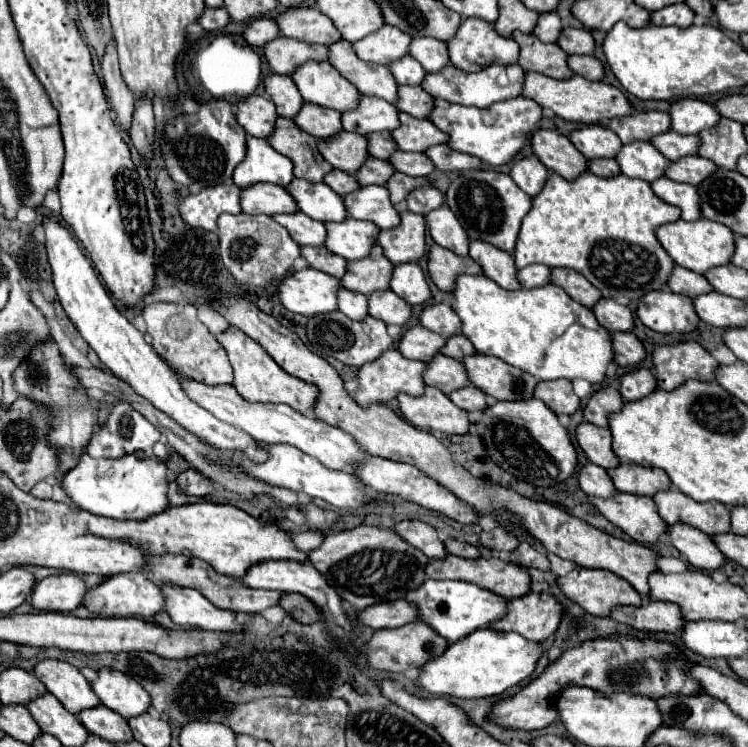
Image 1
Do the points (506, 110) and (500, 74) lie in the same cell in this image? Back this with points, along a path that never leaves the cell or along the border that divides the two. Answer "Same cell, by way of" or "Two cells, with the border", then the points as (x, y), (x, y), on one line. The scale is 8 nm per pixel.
Two cells, with the border (434, 99), (486, 109), (495, 103), (514, 99), (522, 94)

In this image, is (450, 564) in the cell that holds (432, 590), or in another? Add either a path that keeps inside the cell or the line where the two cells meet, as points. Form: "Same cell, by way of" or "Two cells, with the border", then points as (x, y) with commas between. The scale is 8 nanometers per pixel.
Two cells, with the border (426, 578), (474, 583), (477, 587), (488, 589), (491, 593), (504, 597), (506, 600)

